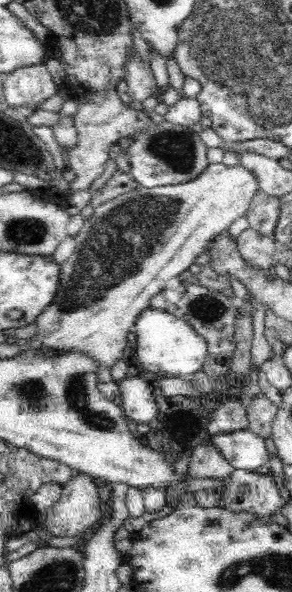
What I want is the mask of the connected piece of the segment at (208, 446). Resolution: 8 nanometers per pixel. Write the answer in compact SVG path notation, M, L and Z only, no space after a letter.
M209 440L192 451L188 470L198 479L225 479L235 469Z

